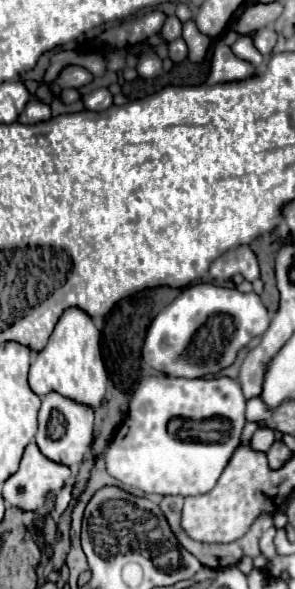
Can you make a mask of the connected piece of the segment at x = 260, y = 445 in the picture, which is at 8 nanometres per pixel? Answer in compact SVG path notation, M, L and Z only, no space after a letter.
M261 427L261 429L257 429L257 431L253 433L253 437L251 437L249 445L251 445L251 449L253 449L253 451L269 451L269 447L273 445L273 441L275 441L273 431L269 431L269 429Z

